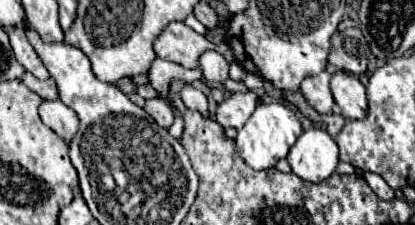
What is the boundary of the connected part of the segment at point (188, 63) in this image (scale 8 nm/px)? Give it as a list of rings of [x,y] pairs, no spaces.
[[[171,21],[163,29],[163,33],[155,39],[153,49],[155,49],[157,57],[179,63],[179,65],[189,67],[189,69],[197,67],[199,55],[207,50],[218,51],[229,64],[235,61],[233,51],[231,51],[227,41],[220,45],[213,45],[211,41],[207,41],[203,35],[195,33],[191,27],[187,27],[181,21]]]

